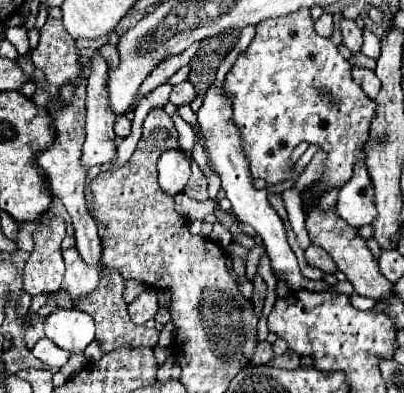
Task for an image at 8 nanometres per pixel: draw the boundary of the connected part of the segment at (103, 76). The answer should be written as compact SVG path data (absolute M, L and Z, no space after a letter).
M94 52L94 56L92 56L92 72L88 76L88 98L86 98L86 108L88 108L88 116L86 116L86 142L82 146L82 166L86 170L90 170L92 166L100 166L100 164L110 162L114 158L114 154L116 154L116 144L114 144L116 134L112 130L116 114L108 110L106 80L108 80L108 64L100 56L100 52Z

